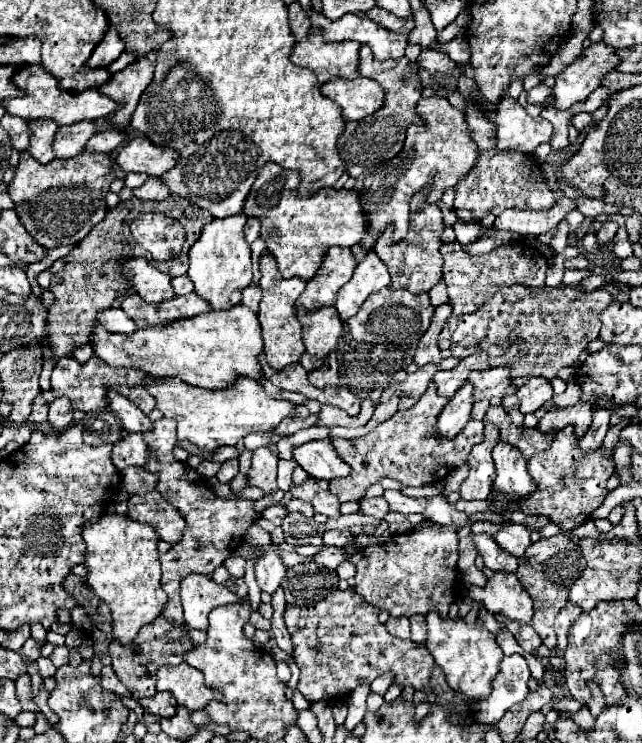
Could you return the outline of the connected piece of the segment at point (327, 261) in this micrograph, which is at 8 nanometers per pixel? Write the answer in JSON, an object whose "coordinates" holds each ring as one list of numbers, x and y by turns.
{"coordinates":[[334,246,326,252,316,276,306,282,306,290,296,300,296,308,316,310,336,304,336,292,352,278,356,262,350,248]]}

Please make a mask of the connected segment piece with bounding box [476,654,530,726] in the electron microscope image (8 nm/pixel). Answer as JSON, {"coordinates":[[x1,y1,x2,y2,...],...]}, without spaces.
{"coordinates":[[513,654,504,656,498,674,492,682,492,694,478,702,476,720,484,724,496,724,508,708,520,704,528,694,530,668,524,656]]}

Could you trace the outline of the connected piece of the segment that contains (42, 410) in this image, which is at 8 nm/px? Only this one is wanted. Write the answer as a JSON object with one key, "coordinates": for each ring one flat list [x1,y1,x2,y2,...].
{"coordinates":[[48,390,48,392,42,392,34,404,32,404,32,414,28,416,28,424,32,428,38,428,46,422,46,416,48,416,48,404,54,402,54,394]]}

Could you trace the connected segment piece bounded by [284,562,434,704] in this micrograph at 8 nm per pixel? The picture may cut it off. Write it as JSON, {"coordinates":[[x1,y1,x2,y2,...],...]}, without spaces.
{"coordinates":[[302,564,302,606,314,604,314,608,288,606,284,612,286,628,294,642,292,658,300,668,298,690,310,702,346,702,354,688,370,684,376,676,386,672,394,674,394,682,400,688,412,686,416,692,432,692,430,674,434,658,426,646,414,644,412,640,400,640,386,632,386,626,378,620,378,608,362,600,352,588,346,592,332,590,322,600,322,588,326,586,326,570,316,564]]}

